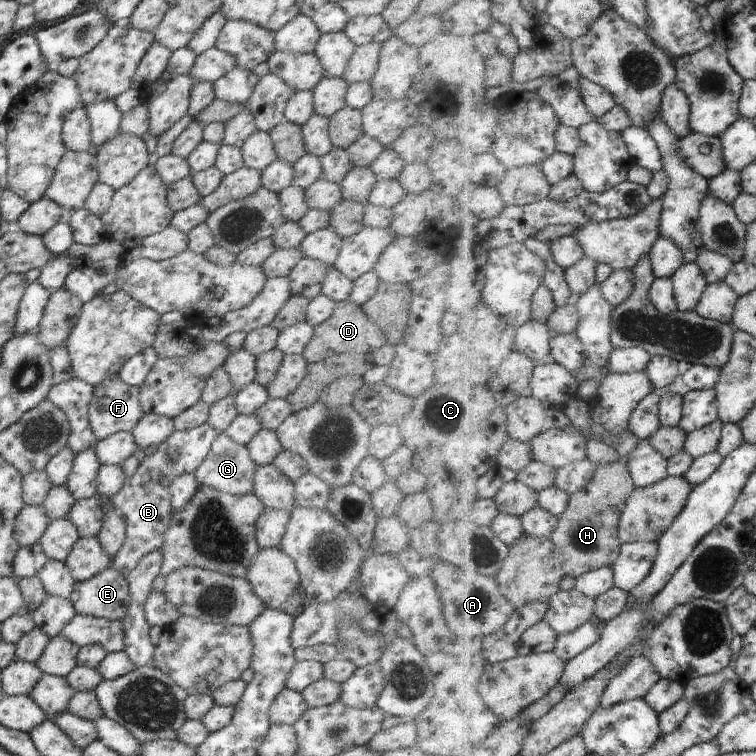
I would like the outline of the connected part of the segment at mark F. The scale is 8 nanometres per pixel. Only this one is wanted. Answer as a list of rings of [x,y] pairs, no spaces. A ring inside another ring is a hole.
[[[112,375],[100,381],[100,384],[94,385],[93,390],[90,404],[88,404],[88,422],[97,440],[100,441],[120,431],[131,432],[143,415],[138,398],[140,387],[128,386],[120,376]]]

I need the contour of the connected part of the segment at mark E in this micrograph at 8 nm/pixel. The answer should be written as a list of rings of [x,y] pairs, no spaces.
[[[106,568],[90,580],[75,581],[69,599],[76,614],[121,621],[129,607],[128,581],[116,569]]]

